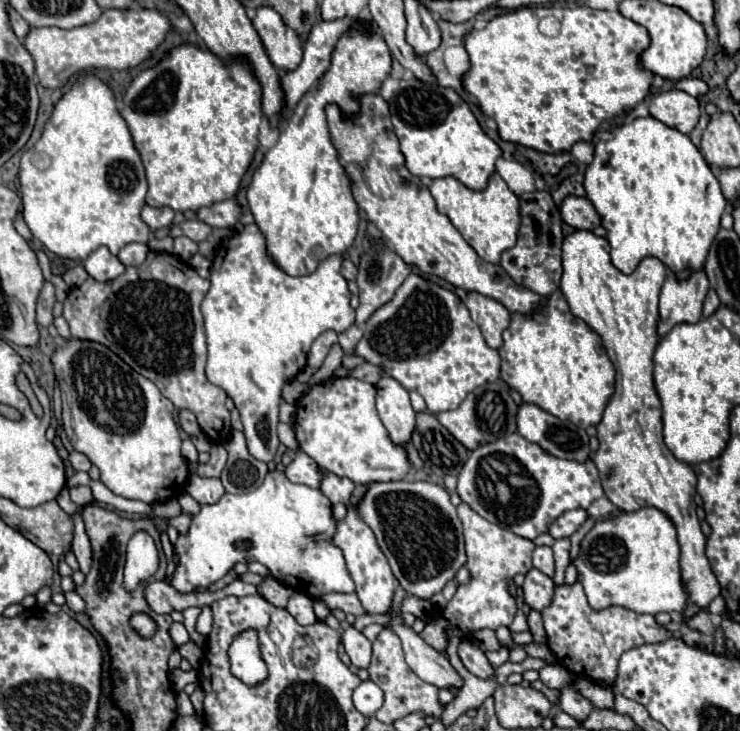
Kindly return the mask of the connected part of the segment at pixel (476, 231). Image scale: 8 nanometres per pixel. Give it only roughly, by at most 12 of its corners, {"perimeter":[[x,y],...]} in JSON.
{"perimeter":[[498,173],[482,191],[434,179],[438,211],[484,261],[516,245],[520,201]]}

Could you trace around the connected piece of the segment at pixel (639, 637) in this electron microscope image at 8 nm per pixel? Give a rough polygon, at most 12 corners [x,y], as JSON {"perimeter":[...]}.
{"perimeter":[[578,579],[542,617],[558,665],[616,681],[624,651],[672,637],[652,615],[592,609]]}

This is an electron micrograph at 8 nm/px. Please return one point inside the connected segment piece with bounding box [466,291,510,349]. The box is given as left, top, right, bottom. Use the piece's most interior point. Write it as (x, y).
(491, 316)

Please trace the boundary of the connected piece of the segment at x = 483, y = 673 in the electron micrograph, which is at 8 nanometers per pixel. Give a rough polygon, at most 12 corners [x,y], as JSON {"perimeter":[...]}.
{"perimeter":[[462,641],[458,657],[464,667],[480,677],[492,675],[486,655],[470,641]]}

